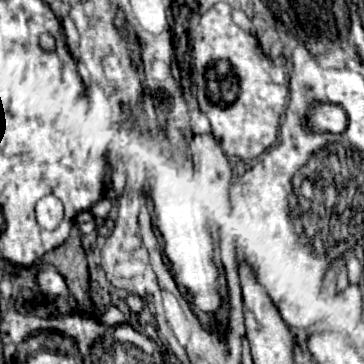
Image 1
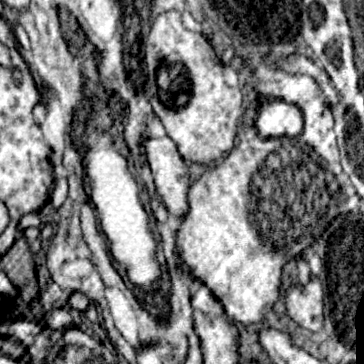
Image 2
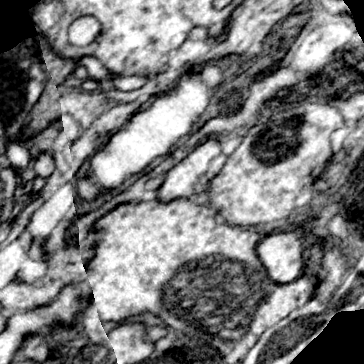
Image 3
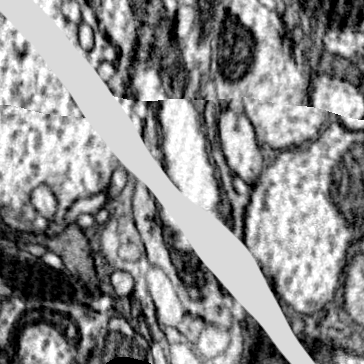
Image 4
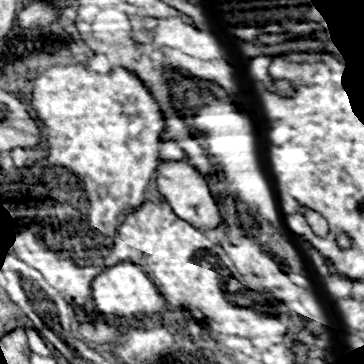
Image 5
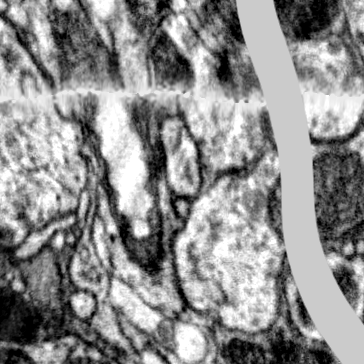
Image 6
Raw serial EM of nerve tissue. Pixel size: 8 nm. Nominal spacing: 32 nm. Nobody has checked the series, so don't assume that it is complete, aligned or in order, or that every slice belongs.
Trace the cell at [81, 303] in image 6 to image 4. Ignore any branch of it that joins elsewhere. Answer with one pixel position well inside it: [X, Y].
[124, 285]

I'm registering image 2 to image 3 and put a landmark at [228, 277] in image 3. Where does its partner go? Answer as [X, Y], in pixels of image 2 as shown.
[277, 175]

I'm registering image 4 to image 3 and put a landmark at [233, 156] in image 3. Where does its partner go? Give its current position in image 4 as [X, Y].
[247, 109]

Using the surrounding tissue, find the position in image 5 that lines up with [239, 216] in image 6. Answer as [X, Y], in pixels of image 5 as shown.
[109, 172]

